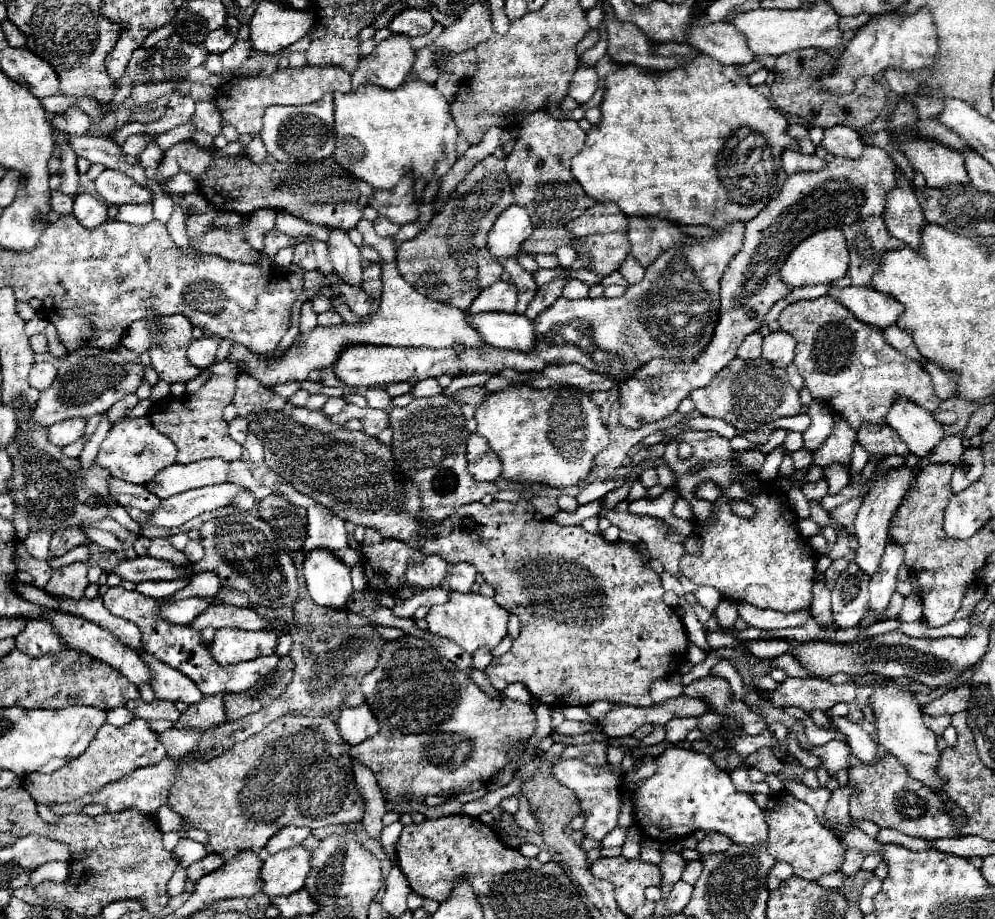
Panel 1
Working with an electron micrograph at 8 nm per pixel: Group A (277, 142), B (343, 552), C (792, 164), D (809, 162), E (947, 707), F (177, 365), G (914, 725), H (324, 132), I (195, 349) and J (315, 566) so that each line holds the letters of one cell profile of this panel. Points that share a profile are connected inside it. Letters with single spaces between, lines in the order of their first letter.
A H
B
C D
E
F
G
I
J

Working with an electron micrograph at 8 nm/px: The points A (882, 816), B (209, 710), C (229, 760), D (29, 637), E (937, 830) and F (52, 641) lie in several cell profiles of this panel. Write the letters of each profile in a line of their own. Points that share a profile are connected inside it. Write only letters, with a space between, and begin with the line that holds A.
A E
B
C
D F

